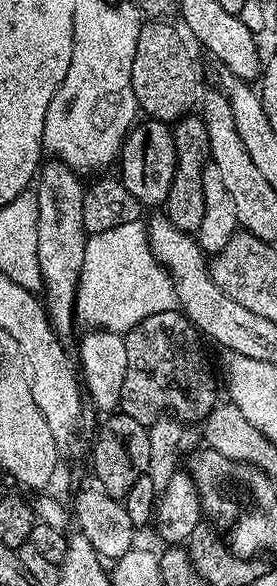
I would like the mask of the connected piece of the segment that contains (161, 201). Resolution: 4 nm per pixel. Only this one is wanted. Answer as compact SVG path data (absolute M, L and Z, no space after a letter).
M144 119L132 127L117 160L118 175L137 202L155 210L166 205L175 177L175 134L170 123Z

